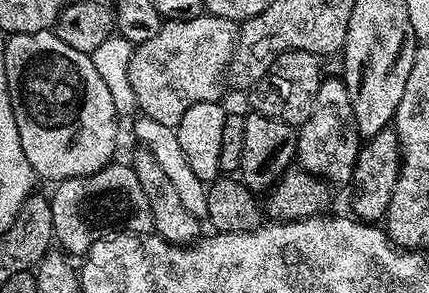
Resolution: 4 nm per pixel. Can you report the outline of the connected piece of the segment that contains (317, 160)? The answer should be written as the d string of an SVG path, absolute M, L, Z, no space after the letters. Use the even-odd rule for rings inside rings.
M337 75L326 76L319 87L319 95L315 95L311 116L297 129L296 164L330 186L348 186L353 180L353 168L362 144L363 138L355 127L355 111L351 111L351 95L347 95L344 80Z

